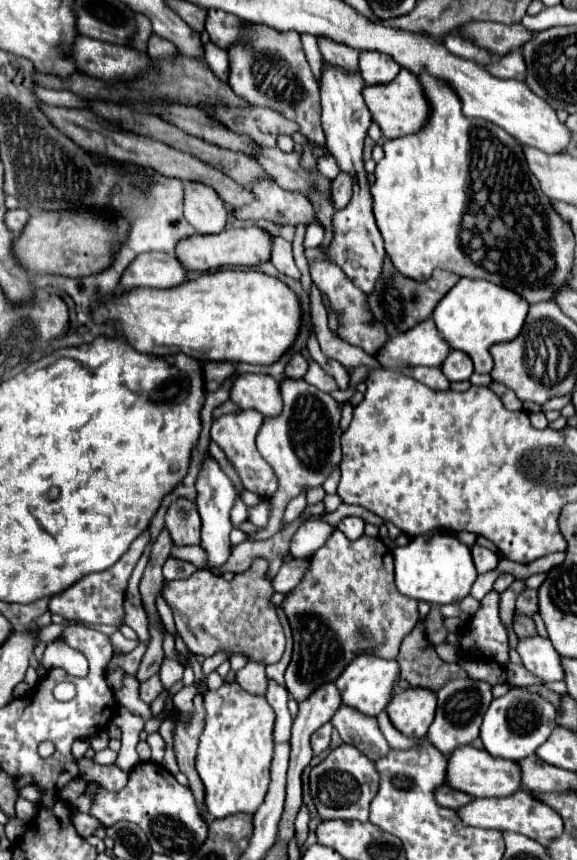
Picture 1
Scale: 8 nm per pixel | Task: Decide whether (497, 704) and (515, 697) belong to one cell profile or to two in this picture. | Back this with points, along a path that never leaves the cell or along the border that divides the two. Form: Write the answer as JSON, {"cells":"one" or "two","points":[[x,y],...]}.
{"cells":"one","points":[[506,701]]}

